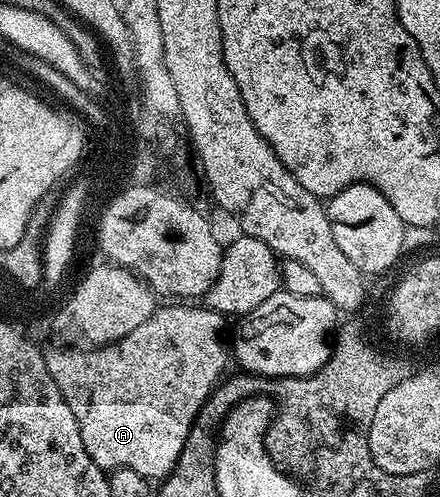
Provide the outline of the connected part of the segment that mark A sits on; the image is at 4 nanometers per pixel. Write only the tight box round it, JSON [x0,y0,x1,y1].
[45,305,230,481]

